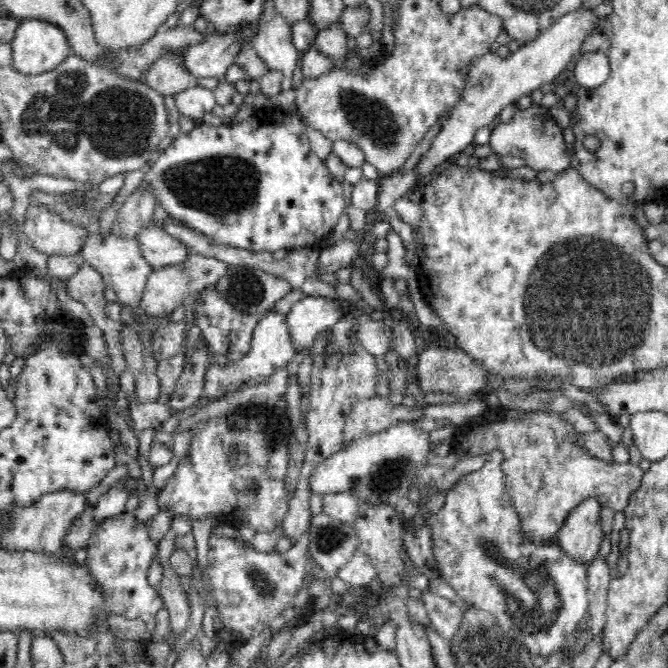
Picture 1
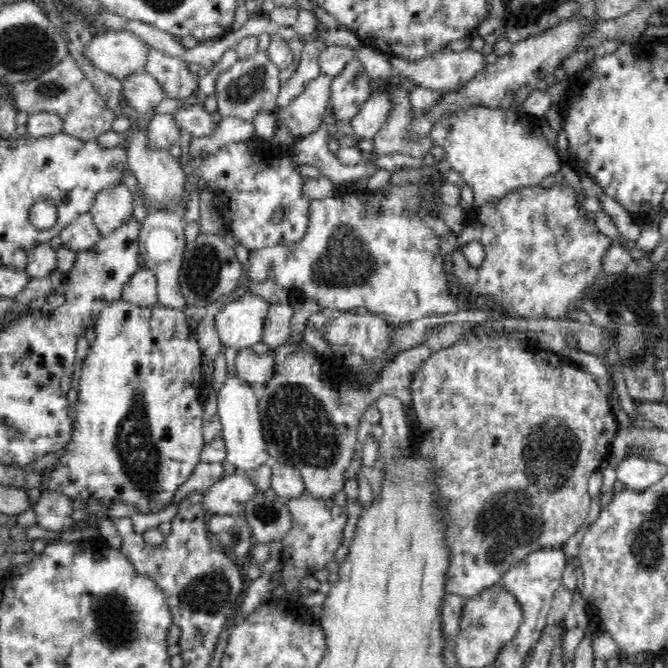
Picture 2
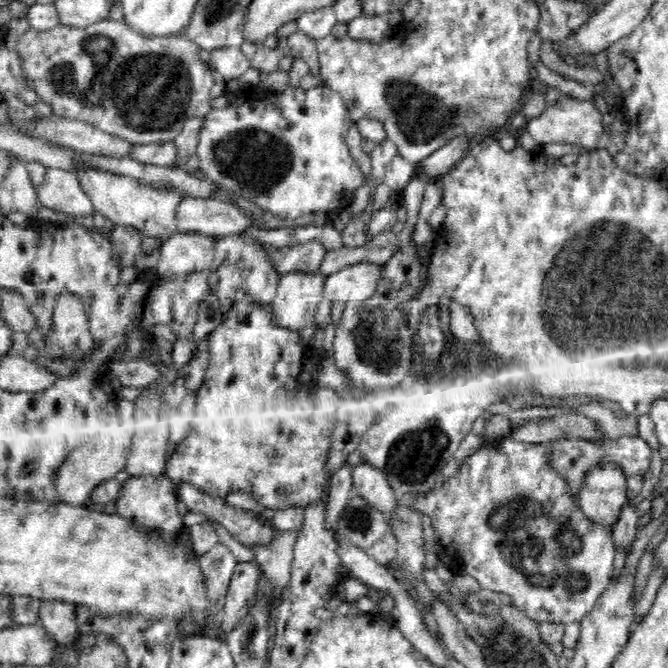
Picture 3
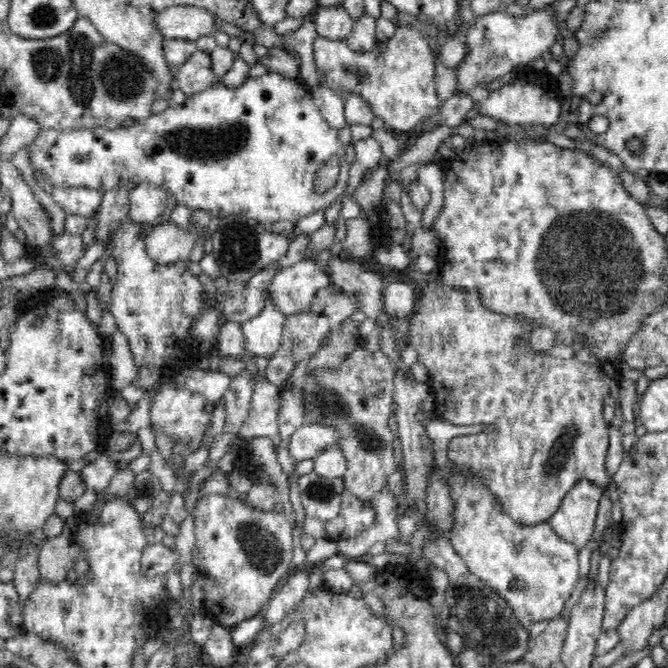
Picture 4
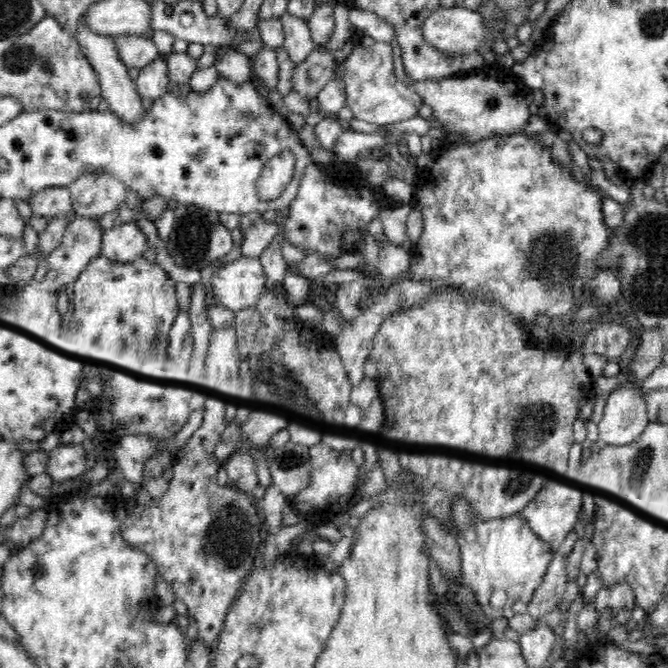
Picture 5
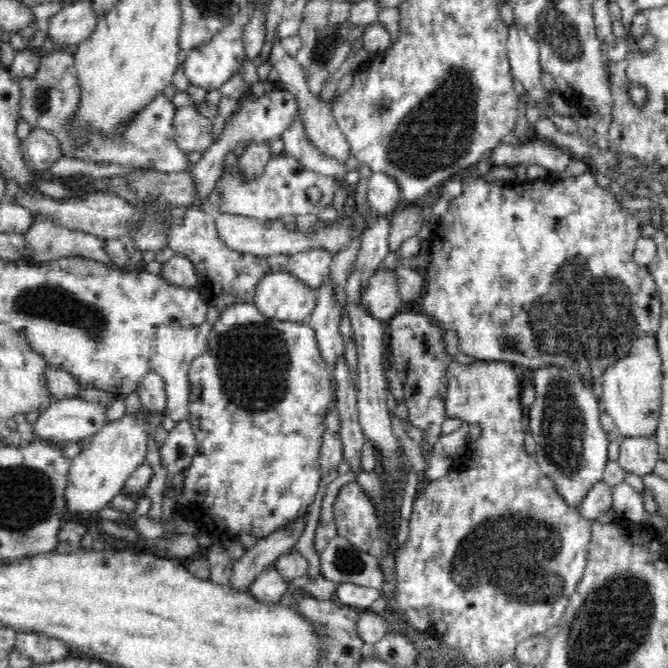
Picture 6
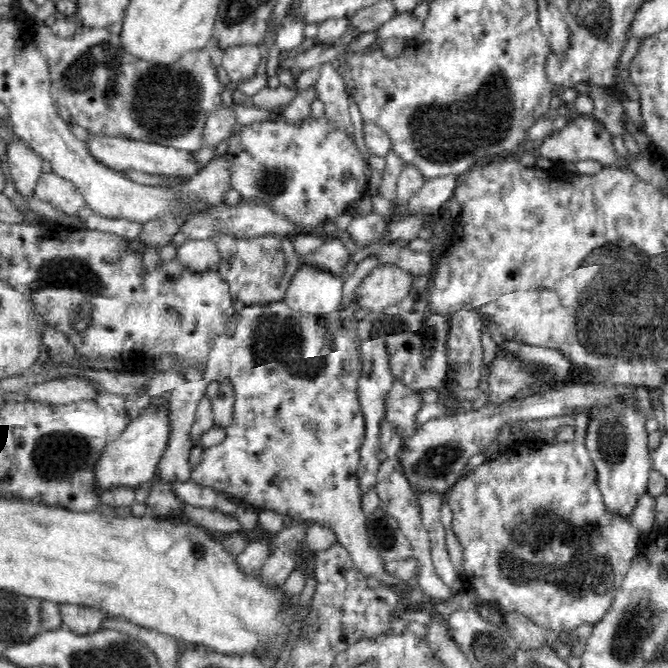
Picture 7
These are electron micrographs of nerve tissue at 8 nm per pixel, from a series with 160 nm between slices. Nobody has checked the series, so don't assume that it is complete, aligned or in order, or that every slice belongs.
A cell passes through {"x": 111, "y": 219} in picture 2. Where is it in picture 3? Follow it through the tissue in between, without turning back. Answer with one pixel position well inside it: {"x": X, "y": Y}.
{"x": 214, "y": 217}

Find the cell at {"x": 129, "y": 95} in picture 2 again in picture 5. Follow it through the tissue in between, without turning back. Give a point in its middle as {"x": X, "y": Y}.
{"x": 136, "y": 52}

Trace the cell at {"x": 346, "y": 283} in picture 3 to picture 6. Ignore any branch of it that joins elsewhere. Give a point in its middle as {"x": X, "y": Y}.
{"x": 381, "y": 299}

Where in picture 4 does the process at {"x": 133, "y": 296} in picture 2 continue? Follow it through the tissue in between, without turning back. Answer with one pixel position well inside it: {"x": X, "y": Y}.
{"x": 170, "y": 245}

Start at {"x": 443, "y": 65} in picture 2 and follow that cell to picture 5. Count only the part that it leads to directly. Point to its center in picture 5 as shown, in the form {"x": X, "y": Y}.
{"x": 455, "y": 31}

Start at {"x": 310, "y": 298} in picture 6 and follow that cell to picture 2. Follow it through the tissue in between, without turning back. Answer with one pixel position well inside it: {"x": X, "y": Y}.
{"x": 238, "y": 406}

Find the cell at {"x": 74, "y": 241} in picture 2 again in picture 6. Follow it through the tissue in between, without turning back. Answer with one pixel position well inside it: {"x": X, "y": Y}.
{"x": 4, "y": 217}

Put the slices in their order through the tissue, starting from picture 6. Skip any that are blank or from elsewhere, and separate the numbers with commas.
6, 7, 3, 1, 4, 5, 2

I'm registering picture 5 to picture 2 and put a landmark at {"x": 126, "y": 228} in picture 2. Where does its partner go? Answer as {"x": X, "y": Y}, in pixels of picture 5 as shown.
{"x": 106, "y": 195}

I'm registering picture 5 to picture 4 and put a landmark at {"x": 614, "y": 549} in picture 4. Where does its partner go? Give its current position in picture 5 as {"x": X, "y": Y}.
{"x": 593, "y": 534}

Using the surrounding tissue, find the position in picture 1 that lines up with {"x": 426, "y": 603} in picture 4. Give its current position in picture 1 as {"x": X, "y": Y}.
{"x": 430, "y": 638}

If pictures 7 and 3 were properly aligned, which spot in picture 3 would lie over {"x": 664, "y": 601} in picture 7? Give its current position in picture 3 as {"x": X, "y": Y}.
{"x": 645, "y": 592}

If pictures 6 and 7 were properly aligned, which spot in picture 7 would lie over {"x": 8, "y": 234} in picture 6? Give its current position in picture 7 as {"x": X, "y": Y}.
{"x": 39, "y": 207}

